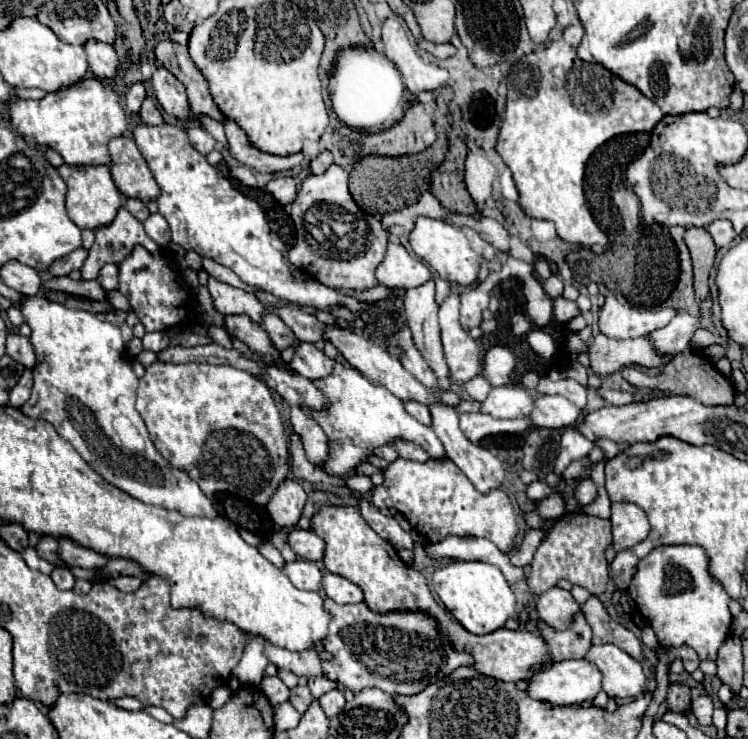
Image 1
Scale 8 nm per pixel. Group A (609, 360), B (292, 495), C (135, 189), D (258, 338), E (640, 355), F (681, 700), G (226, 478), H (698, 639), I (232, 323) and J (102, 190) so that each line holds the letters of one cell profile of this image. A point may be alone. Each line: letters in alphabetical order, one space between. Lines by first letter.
A E
B
C
D I
F
G
H
J

